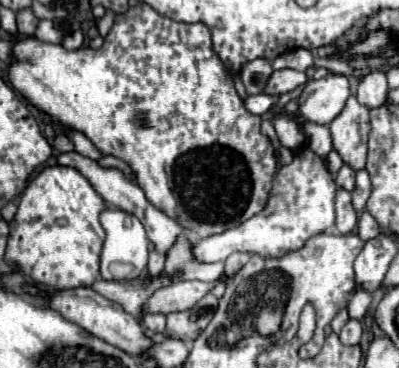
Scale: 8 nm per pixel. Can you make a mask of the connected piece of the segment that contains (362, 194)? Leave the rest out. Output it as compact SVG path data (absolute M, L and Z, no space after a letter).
M358 171L356 173L356 187L352 191L352 205L358 213L364 211L368 197L370 197L370 177L366 171Z

